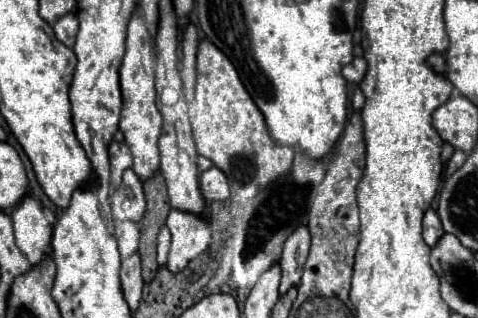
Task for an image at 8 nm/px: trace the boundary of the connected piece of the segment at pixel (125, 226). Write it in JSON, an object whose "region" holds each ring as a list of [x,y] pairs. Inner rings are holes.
{"region":[[[117,221],[115,223],[115,237],[119,243],[119,253],[121,257],[129,257],[137,251],[137,243],[139,243],[139,229],[133,221]]]}

